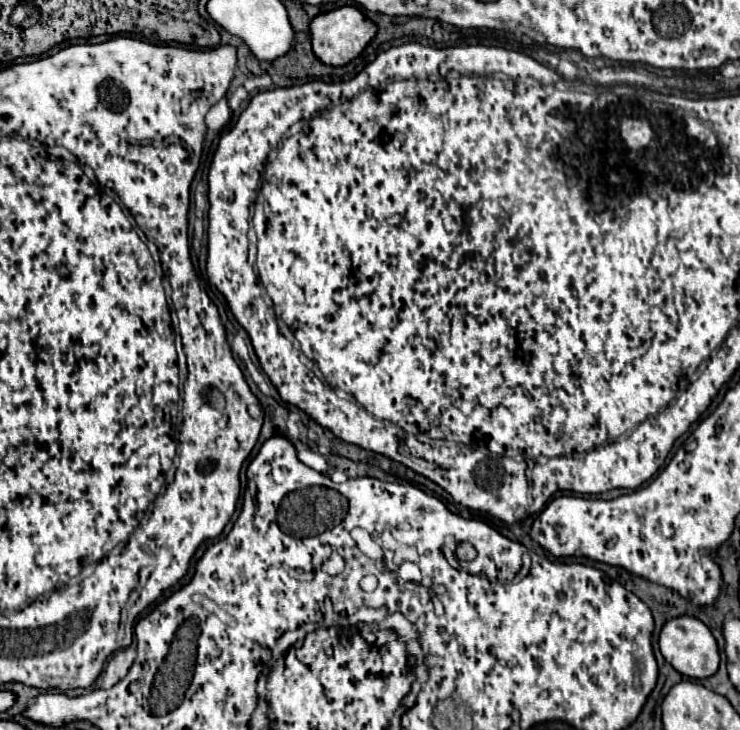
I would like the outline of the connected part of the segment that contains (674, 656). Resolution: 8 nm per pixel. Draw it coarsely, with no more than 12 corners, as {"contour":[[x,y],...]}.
{"contour":[[668,620],[658,636],[666,662],[688,678],[708,678],[720,654],[704,622]]}

